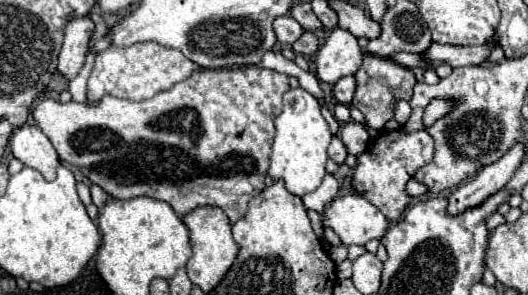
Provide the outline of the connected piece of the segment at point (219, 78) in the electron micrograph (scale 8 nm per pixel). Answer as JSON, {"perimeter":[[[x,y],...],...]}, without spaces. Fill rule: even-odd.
{"perimeter":[[[197,68],[187,80],[143,102],[105,96],[97,106],[87,106],[85,102],[61,104],[49,98],[37,104],[33,118],[55,146],[59,158],[77,166],[109,196],[117,200],[129,200],[137,196],[163,200],[175,210],[177,216],[185,216],[199,206],[217,206],[227,214],[229,222],[235,224],[247,212],[249,200],[265,188],[269,152],[275,136],[273,120],[283,112],[281,98],[287,90],[289,78],[267,68]],[[147,146],[161,152],[157,166],[151,166],[149,170]]]}

